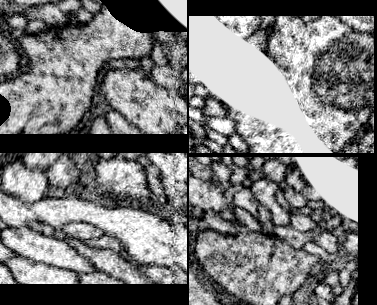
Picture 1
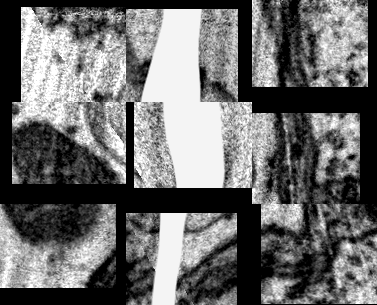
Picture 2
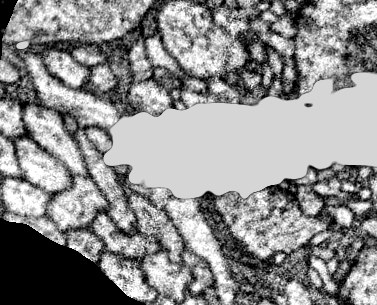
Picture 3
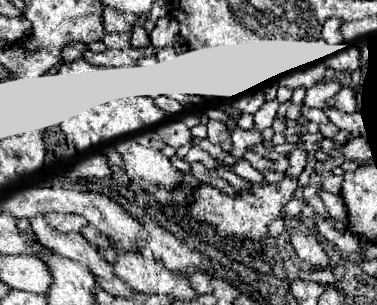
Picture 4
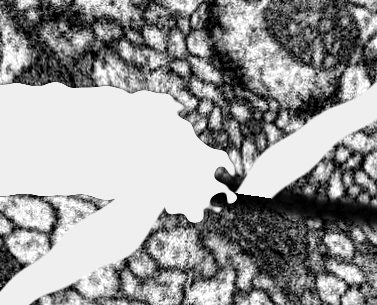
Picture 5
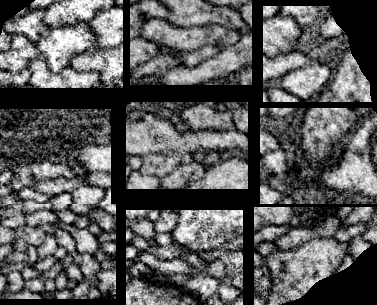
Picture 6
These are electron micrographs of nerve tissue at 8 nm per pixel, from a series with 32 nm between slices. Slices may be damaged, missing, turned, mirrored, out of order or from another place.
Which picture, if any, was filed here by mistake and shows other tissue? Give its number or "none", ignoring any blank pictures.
2

